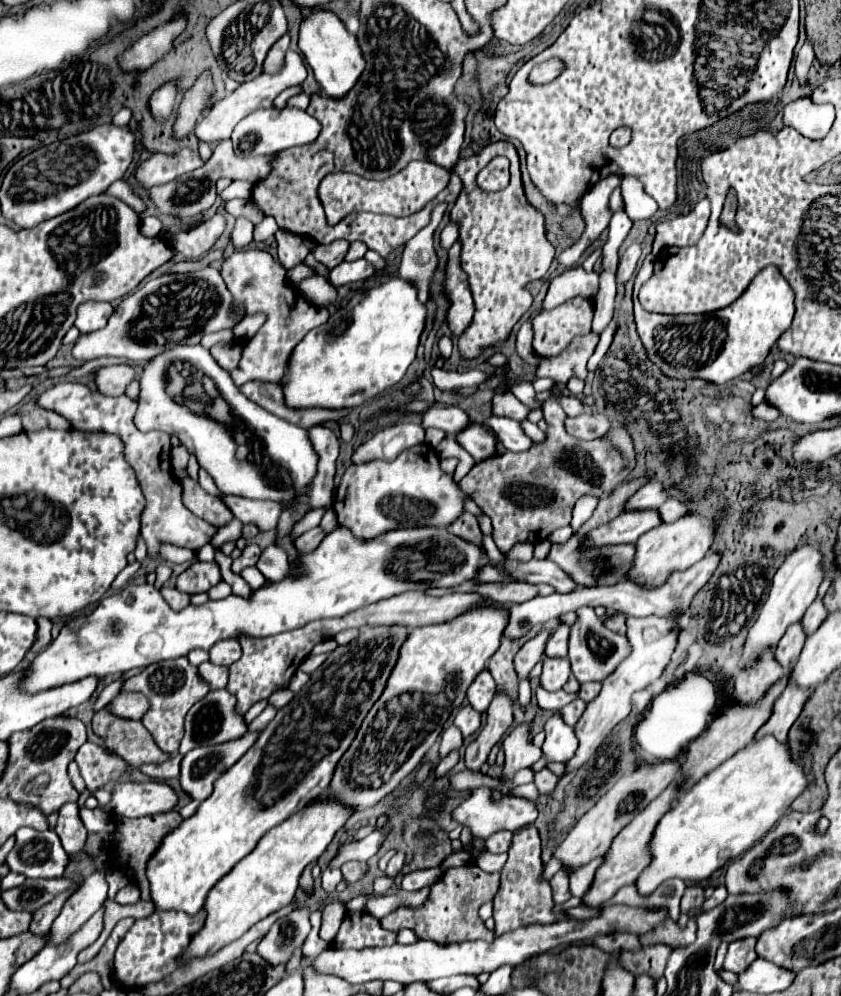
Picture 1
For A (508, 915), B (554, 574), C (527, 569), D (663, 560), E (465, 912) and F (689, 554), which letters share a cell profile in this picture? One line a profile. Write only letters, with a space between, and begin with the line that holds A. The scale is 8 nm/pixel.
A
B C
D F
E

